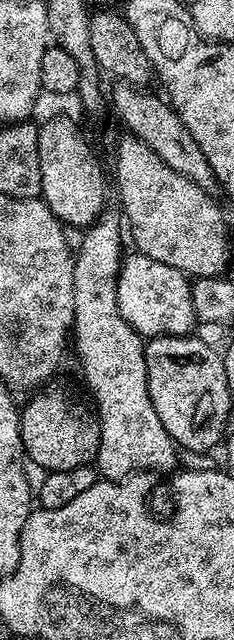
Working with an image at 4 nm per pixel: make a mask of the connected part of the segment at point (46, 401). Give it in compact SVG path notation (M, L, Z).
M47 391L36 392L30 398L32 401L22 406L19 414L26 460L40 465L47 473L73 471L73 467L91 465L98 458L101 443L99 419L92 406L67 393L43 392Z

